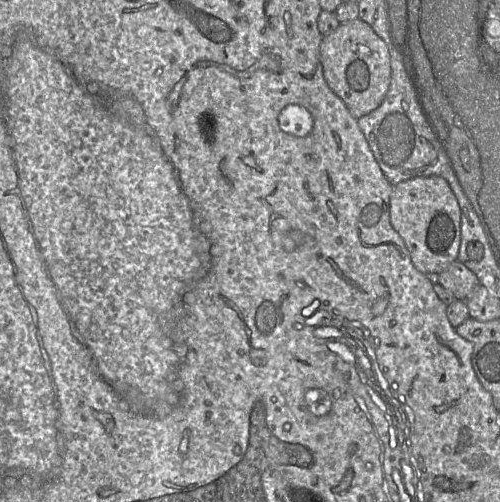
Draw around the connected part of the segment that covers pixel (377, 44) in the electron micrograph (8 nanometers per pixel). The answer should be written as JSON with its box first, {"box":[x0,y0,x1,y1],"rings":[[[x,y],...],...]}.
{"box":[320,19,391,119],"rings":[[[356,19],[340,24],[335,31],[323,36],[320,44],[320,60],[327,85],[344,102],[355,119],[369,114],[380,106],[391,81],[390,54],[386,43],[369,24]]]}

